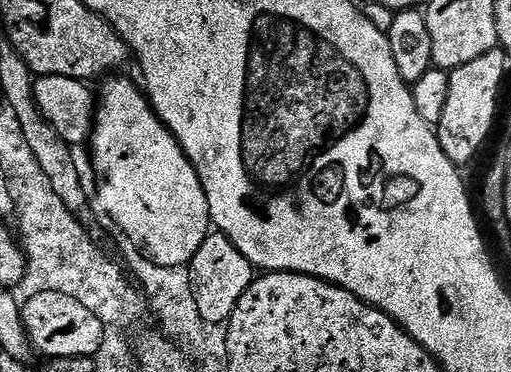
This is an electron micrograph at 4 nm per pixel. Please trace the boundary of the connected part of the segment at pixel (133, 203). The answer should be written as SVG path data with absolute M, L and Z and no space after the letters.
M121 76L110 77L108 81L104 83L104 85L106 84L106 86L102 88L101 94L99 90L99 105L96 107L95 110L95 121L93 123L93 132L91 135L91 147L93 146L93 166L95 169L97 169L98 176L101 177L101 202L103 205L105 205L106 212L109 213L111 217L113 217L114 224L117 225L118 228L121 229L122 232L125 233L126 236L129 237L131 241L138 242L138 244L141 245L142 248L145 249L147 253L149 253L148 257L152 259L152 261L156 262L158 266L188 266L189 262L195 256L195 252L199 252L199 244L203 244L203 240L211 232L209 209L207 208L207 196L203 192L203 184L199 180L199 176L197 175L197 169L193 167L193 165L191 164L191 160L185 154L185 149L182 146L180 146L179 143L177 143L177 138L174 136L174 134L171 133L171 131L168 130L168 128L166 128L165 125L163 125L163 123L161 122L161 117L159 117L156 114L156 112L153 110L153 107L149 105L149 100L146 91L142 89L142 87L138 85L138 83L137 83L138 86L137 87L136 84L133 83L132 80L129 78L117 78L117 77L121 77Z

